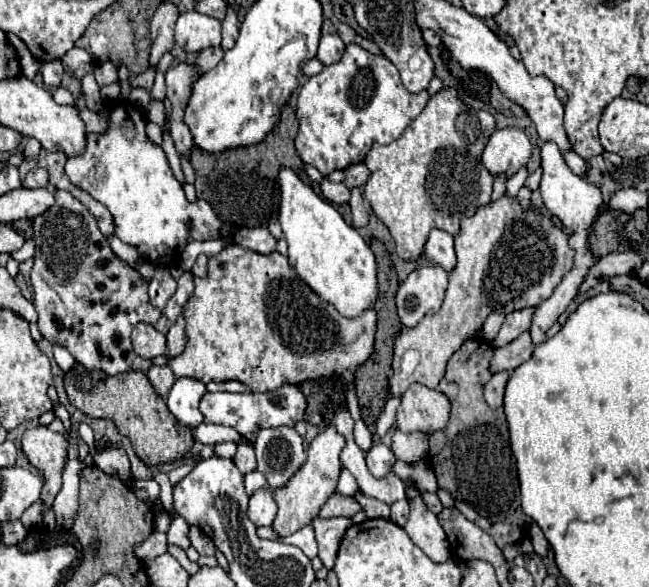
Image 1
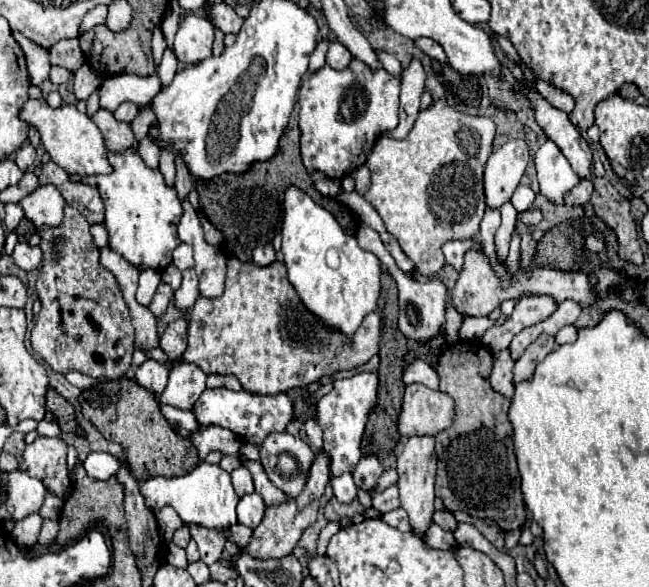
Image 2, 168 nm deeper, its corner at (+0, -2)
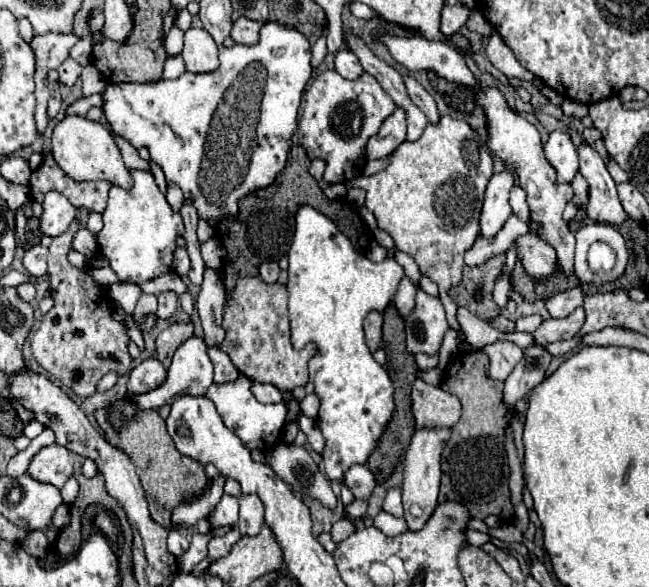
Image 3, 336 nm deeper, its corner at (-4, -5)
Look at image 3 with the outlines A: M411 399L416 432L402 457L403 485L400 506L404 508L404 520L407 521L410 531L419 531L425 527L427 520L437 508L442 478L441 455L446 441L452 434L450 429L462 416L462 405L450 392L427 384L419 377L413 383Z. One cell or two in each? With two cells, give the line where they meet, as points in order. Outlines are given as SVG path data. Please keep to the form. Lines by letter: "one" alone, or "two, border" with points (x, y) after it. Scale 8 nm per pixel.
A: two, border (450, 428), (419, 428), (416, 430)

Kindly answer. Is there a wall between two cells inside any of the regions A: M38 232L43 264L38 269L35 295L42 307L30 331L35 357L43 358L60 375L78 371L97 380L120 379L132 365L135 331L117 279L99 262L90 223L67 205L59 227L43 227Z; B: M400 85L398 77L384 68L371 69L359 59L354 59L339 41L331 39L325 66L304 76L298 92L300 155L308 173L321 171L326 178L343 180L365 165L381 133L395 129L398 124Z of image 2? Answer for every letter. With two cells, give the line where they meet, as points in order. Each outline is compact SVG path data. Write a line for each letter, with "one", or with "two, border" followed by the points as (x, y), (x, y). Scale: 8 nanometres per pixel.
A: one
B: two, border (353, 58), (342, 69), (332, 68), (325, 64)

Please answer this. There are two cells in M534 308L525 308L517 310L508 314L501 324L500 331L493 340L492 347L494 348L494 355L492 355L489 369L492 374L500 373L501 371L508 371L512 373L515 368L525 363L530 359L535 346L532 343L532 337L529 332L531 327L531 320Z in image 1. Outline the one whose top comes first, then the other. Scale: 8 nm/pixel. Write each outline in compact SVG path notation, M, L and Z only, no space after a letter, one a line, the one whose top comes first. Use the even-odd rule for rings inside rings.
M525 308L508 314L504 318L495 340L493 340L492 347L504 347L514 339L517 339L519 335L525 333L525 331L529 331L533 312L534 308Z
M525 331L504 347L494 348L489 369L492 374L501 371L512 373L515 368L530 359L534 349L531 334L529 331Z

